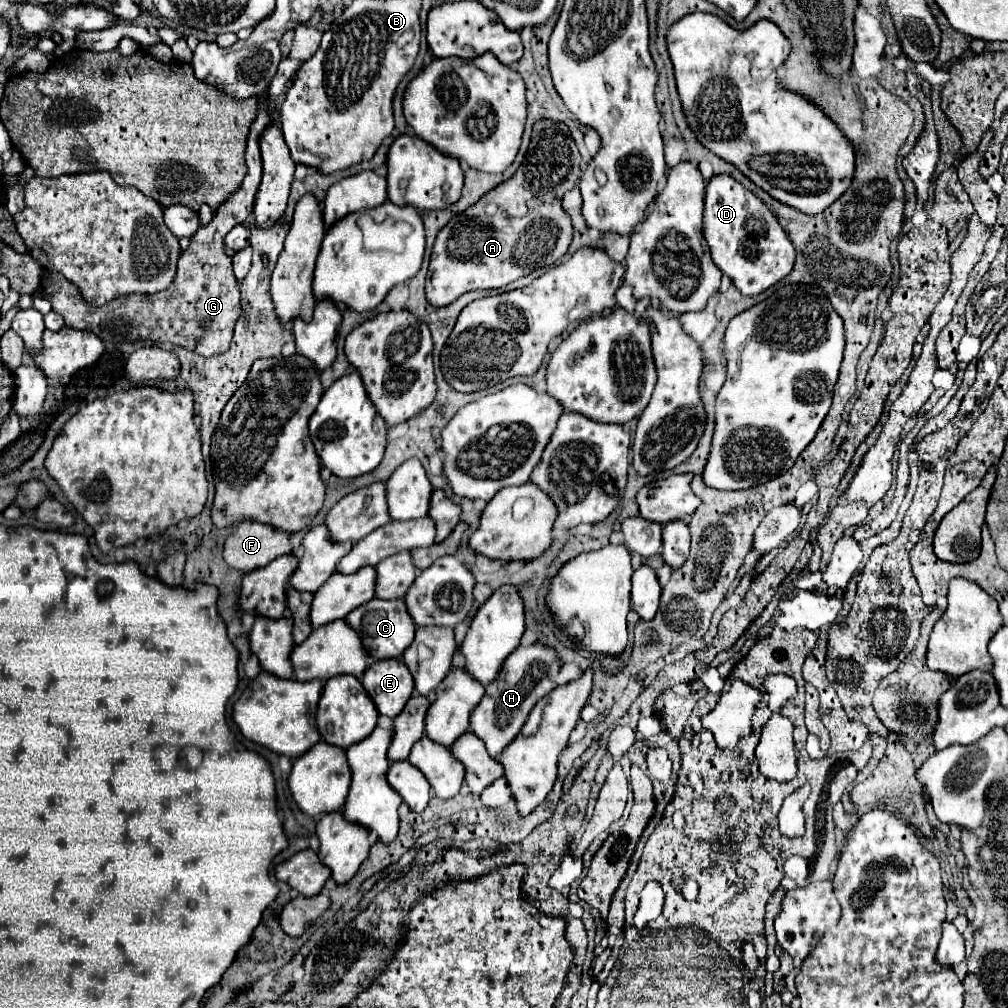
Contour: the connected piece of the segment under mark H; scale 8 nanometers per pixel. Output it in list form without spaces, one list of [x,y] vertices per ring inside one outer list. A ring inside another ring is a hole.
[[[542,643],[518,647],[512,655],[508,655],[508,659],[504,661],[504,671],[500,671],[500,679],[486,687],[482,701],[470,717],[472,733],[476,733],[486,743],[486,749],[492,757],[498,757],[502,753],[502,749],[520,733],[532,707],[556,687],[554,677],[558,675],[560,667],[562,663],[558,661],[558,653]]]

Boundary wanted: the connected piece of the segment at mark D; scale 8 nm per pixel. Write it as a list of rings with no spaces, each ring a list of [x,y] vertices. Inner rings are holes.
[[[714,175],[706,185],[704,237],[714,263],[732,279],[742,295],[758,295],[792,271],[794,245],[780,227],[778,217],[732,175]]]

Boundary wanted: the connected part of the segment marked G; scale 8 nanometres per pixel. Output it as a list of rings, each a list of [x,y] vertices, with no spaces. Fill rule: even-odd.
[[[262,105],[250,127],[248,147],[246,147],[248,173],[242,185],[218,207],[212,221],[200,227],[198,233],[190,239],[190,247],[180,255],[176,277],[168,289],[152,295],[130,293],[106,305],[90,307],[88,303],[84,303],[80,289],[74,283],[68,283],[68,279],[64,279],[60,273],[50,273],[50,271],[44,273],[42,289],[50,295],[48,301],[52,303],[52,309],[64,317],[68,327],[90,331],[104,341],[122,341],[128,329],[132,329],[134,333],[138,333],[142,341],[180,345],[204,357],[220,355],[230,347],[234,323],[240,317],[240,291],[232,271],[232,259],[226,255],[224,237],[234,225],[244,223],[252,215],[254,197],[262,177],[258,135],[266,129],[268,123],[270,123],[270,115]]]

